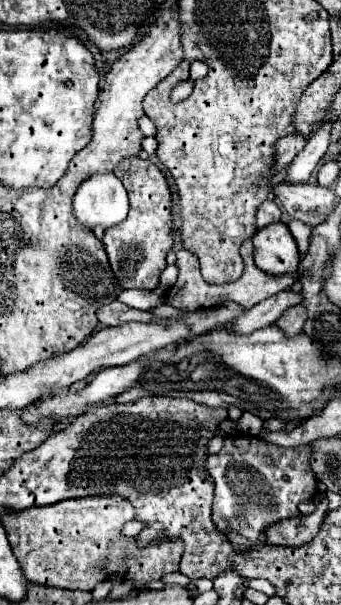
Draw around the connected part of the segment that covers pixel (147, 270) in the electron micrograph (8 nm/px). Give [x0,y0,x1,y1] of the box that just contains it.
[103,158,173,290]

